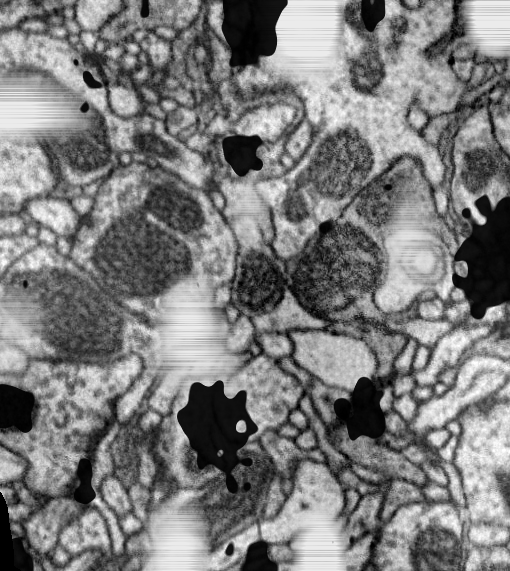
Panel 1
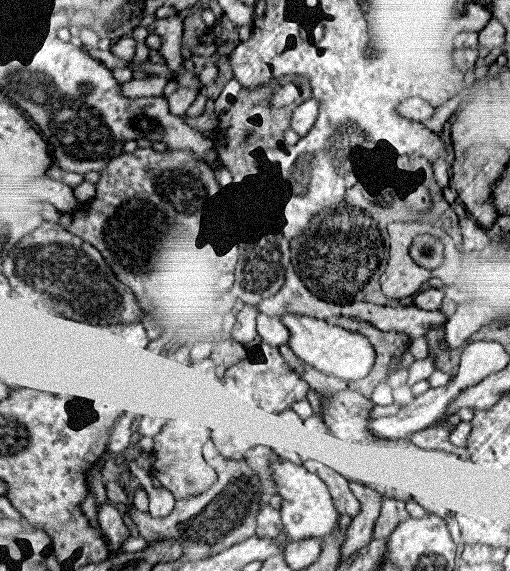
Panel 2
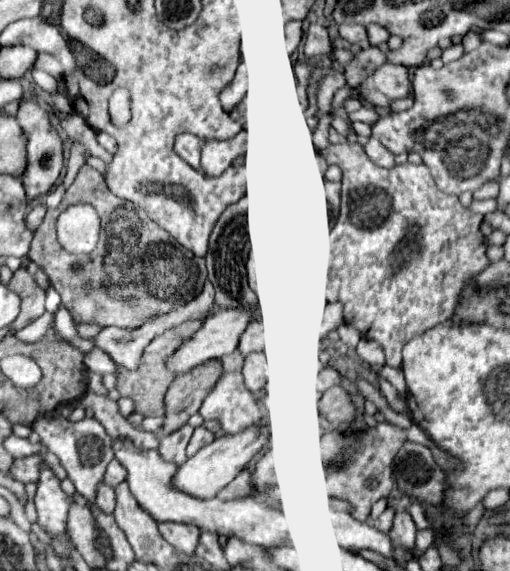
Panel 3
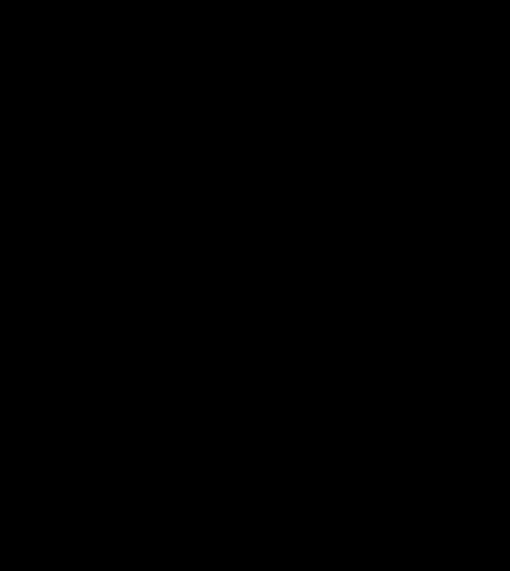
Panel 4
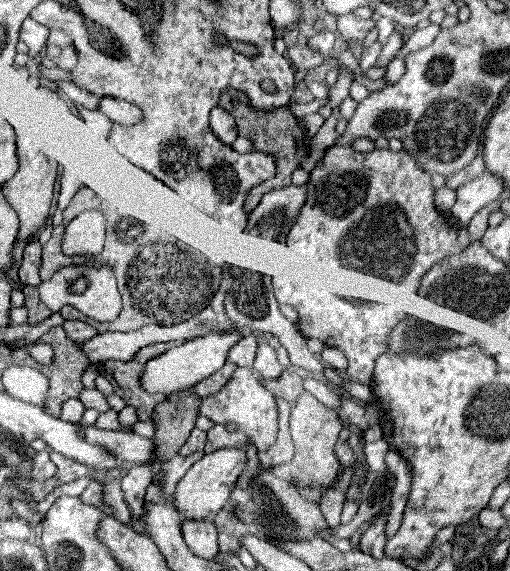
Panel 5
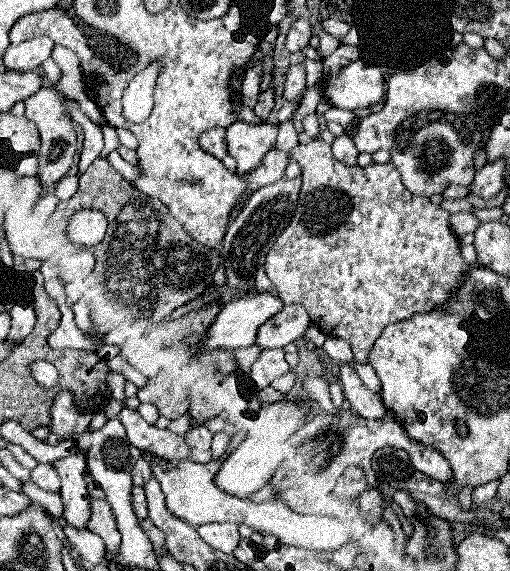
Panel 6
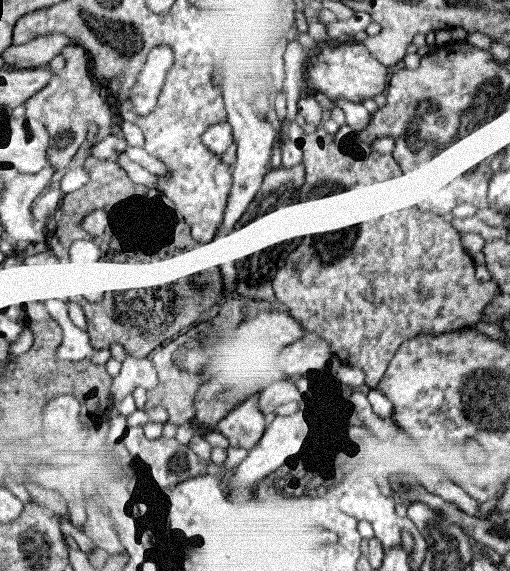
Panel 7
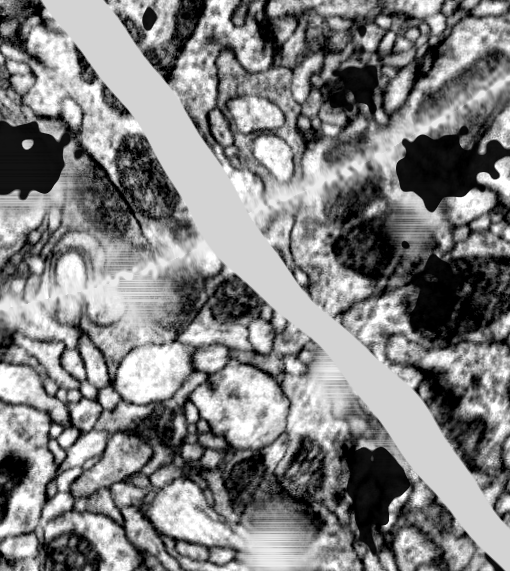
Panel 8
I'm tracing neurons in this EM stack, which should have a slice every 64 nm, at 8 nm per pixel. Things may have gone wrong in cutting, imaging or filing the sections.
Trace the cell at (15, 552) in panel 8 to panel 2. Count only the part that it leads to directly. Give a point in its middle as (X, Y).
(473, 556)

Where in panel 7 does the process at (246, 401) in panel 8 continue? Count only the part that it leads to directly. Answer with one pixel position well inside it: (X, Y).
(245, 426)

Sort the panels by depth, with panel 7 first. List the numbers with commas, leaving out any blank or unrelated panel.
7, 6, 3, 5, 2, 1, 8

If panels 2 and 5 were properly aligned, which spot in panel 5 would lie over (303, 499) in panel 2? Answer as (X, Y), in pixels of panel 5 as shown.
(200, 488)

